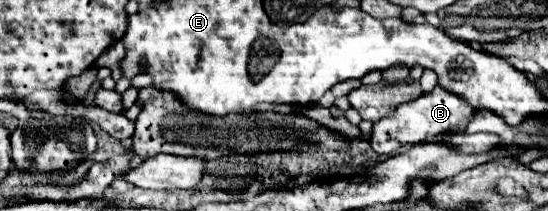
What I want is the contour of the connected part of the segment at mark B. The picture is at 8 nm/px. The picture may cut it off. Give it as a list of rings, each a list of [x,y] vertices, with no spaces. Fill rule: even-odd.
[[[435,86],[433,92],[423,94],[421,98],[405,104],[397,104],[393,118],[385,116],[377,124],[373,124],[373,132],[369,136],[369,144],[375,152],[387,154],[387,152],[399,152],[405,146],[425,144],[431,142],[439,134],[457,134],[465,132],[469,120],[475,116],[475,110],[459,96],[443,90],[441,86]]]

